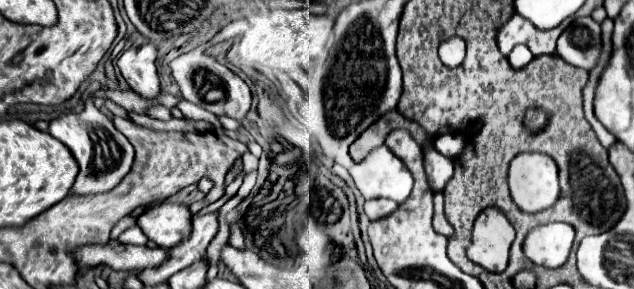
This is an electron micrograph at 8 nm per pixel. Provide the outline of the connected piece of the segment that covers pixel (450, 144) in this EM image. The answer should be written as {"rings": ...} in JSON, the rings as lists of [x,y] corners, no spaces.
{"rings":[[[442,134],[434,139],[434,148],[438,152],[454,152],[454,158],[460,154],[460,150],[464,148],[464,137],[459,134]]]}

